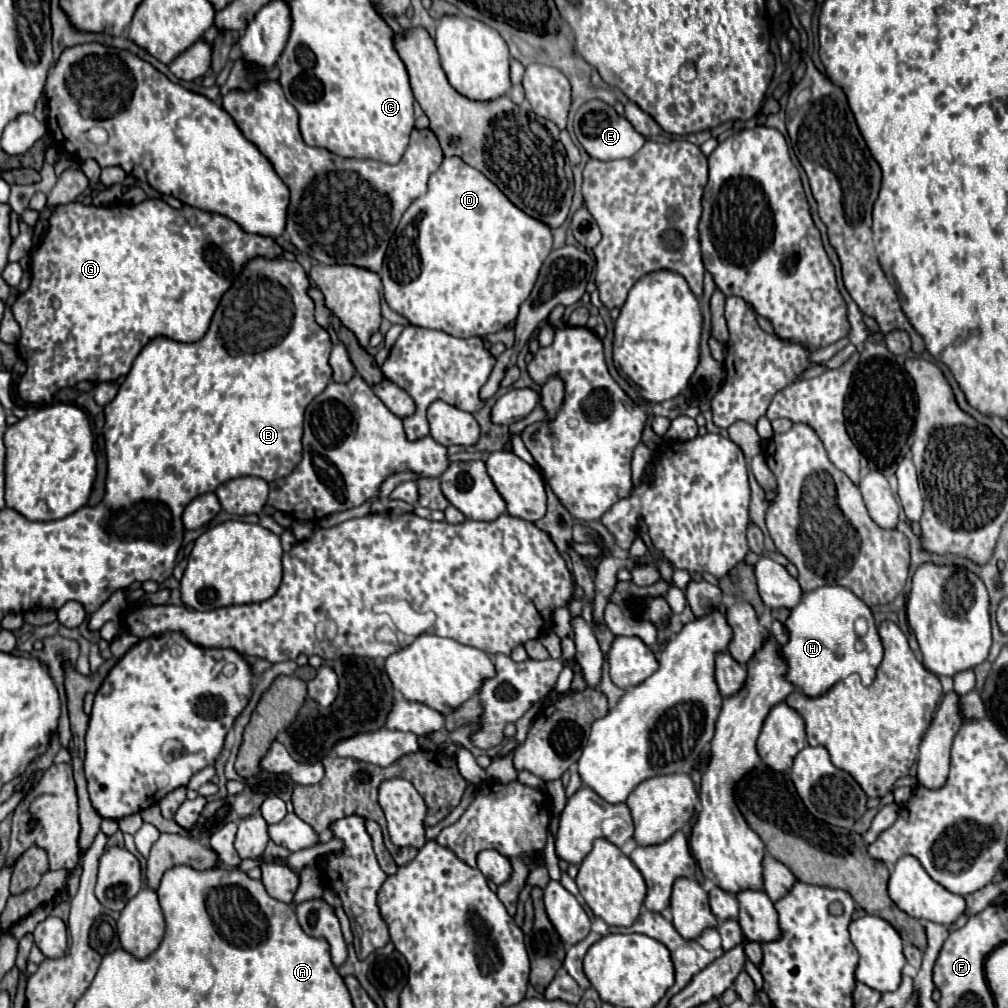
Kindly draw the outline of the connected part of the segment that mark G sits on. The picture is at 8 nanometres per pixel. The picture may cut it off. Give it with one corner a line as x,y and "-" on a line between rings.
144,199
136,205
120,203
120,205
108,205
108,207
84,205
80,201
72,201
72,203
66,203
66,205
56,205
52,215
48,217
48,231
46,231
42,243
32,247
32,251
30,251
30,259
32,259
32,263
30,263
30,273
32,273
30,287
22,295
18,295
18,299
12,305
12,315
22,329
22,335
20,335
20,341
18,341
18,355
26,363
26,373
22,375
22,379
18,383
20,397
26,403
32,403
32,405
46,405
46,403
52,401
52,397
58,389
74,387
80,381
90,381
90,383
118,381
120,377
124,377
130,371
132,361
136,359
140,349
150,339
154,339
158,335
164,335
164,337
170,337
170,339
176,339
176,341
182,341
182,343
194,343
194,341
202,339
202,335
208,331
214,309
218,307
218,299
222,299
224,291
236,279
236,275
244,267
244,263
252,257
258,257
258,255
270,259
270,257
276,257
280,253
282,253
282,249
276,245
274,239
244,233
232,219
216,215
216,213
206,213
206,211
194,209
190,205
182,205
180,209
172,209
162,199

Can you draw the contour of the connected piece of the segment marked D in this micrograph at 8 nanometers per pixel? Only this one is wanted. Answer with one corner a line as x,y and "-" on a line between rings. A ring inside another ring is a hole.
446,157
442,161
440,169
430,177
428,193
418,197
404,211
404,215
402,215
402,219
400,219
400,223
398,223
390,243
388,243
388,249
386,249
386,255
384,255
384,265
382,265
382,271
380,271
380,277
382,277
382,283
384,283
384,299
386,299
386,303
390,305
392,311
404,315
412,325
438,329
438,331
444,331
452,337
462,337
462,339
486,337
488,333
496,333
496,331
504,329
510,321
514,321
518,317
518,309
528,299
528,295
530,295
530,291
536,283
538,271
540,271
544,259
550,255
550,251
552,251
552,231
550,231
550,227
546,227
544,223
528,217
516,205
512,205
508,201
508,197
488,177
484,177
478,169
466,165
460,157

